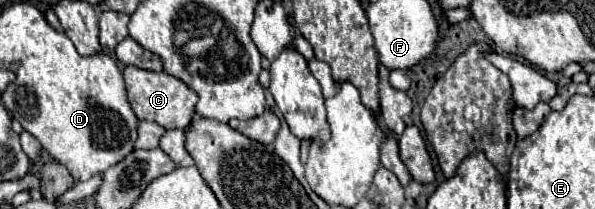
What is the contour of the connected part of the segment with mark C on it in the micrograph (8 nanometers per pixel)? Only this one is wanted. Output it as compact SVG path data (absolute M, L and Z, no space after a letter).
M128 65L124 69L124 81L126 81L130 105L132 105L134 113L138 115L138 119L154 121L154 123L162 125L164 129L186 129L188 123L192 121L192 117L196 115L196 109L194 109L198 103L196 91L190 89L184 81L180 81L164 71L148 71Z

